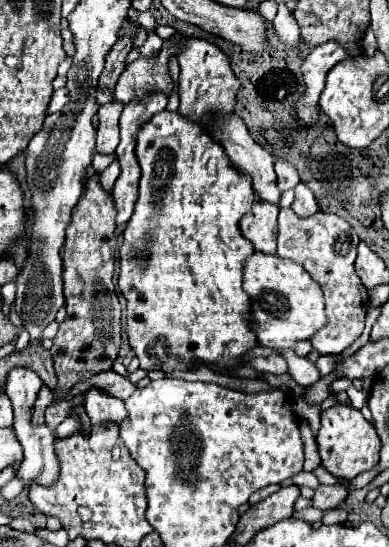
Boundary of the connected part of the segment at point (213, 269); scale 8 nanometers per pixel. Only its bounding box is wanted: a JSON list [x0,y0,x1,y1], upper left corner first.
[120,111,258,375]

